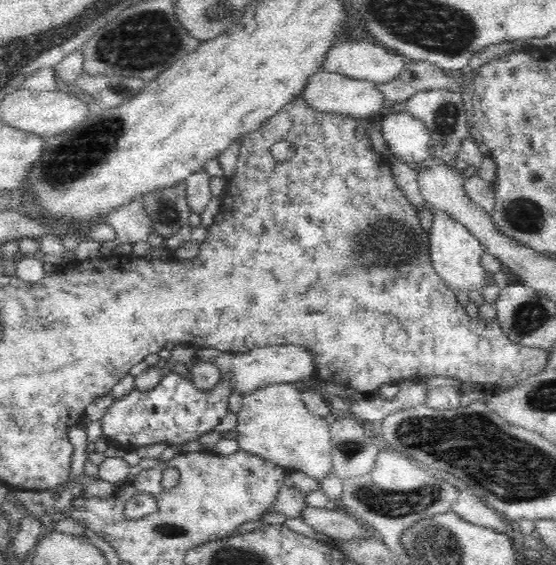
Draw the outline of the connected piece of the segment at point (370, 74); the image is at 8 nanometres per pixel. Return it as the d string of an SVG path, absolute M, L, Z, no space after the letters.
M346 38L343 41L336 41L330 49L327 49L321 71L383 84L396 79L406 63L410 63L406 57L382 46L346 42Z

